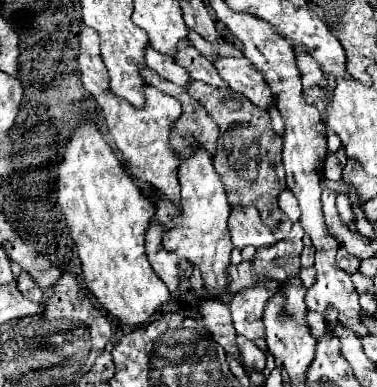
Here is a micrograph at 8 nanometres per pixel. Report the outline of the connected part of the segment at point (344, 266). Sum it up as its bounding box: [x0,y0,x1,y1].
[337,254,361,274]

